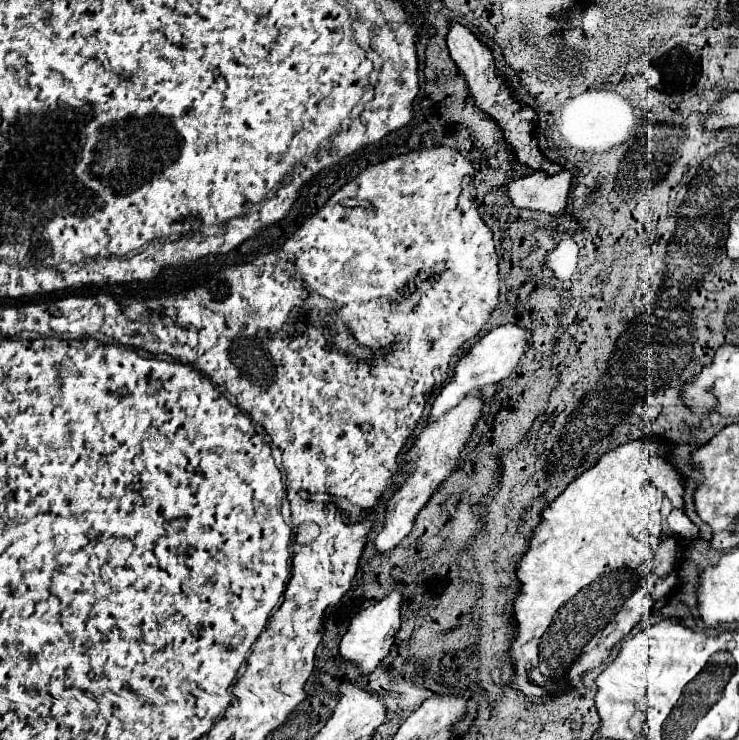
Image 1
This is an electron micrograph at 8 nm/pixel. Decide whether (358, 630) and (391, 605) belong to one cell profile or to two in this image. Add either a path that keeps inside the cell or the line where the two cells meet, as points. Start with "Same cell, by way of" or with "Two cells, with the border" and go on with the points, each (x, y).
Same cell, by way of (376, 621)

